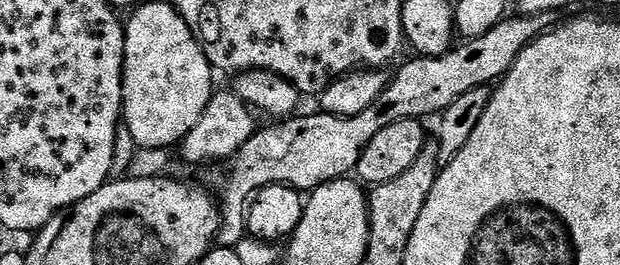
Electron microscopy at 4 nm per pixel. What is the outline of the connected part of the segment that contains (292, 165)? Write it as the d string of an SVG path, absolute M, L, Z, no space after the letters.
M508 16L485 32L485 36L464 41L459 44L463 46L456 45L441 56L408 57L407 63L395 75L390 75L381 96L377 96L365 112L357 112L357 116L342 118L316 112L304 118L292 116L276 121L268 130L256 129L255 135L229 162L231 171L221 197L218 245L234 248L243 241L247 234L247 207L266 186L291 186L300 192L310 192L338 178L348 177L358 167L361 152L365 152L369 140L373 140L381 128L406 118L427 120L430 114L438 116L453 104L453 100L461 100L465 92L498 83L511 71L523 49L548 29L547 22L543 16Z

